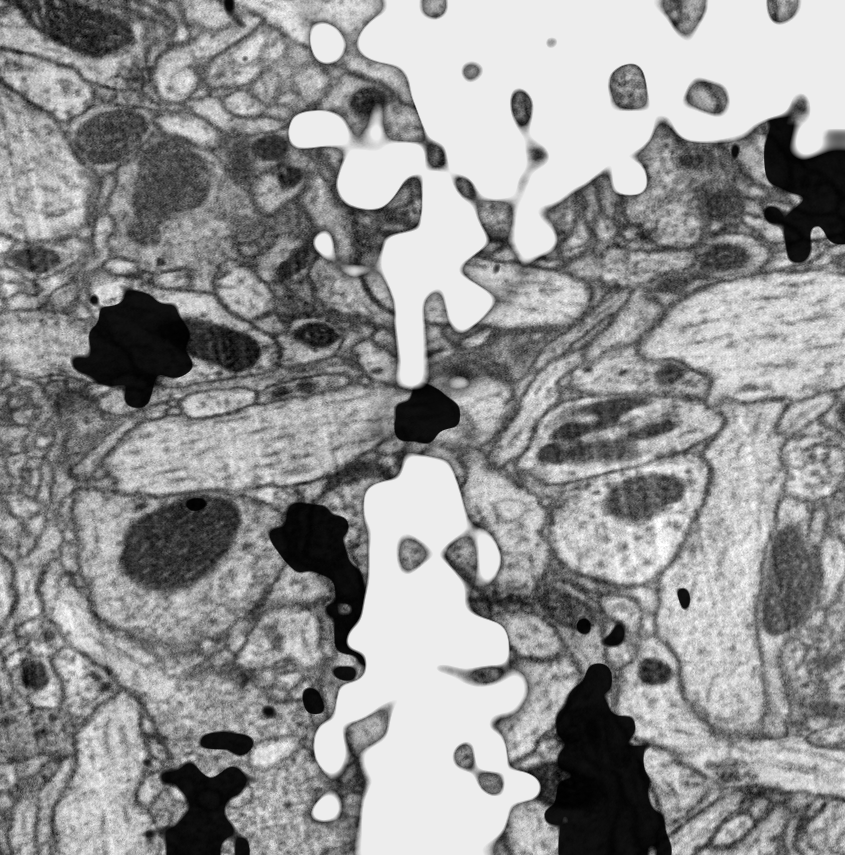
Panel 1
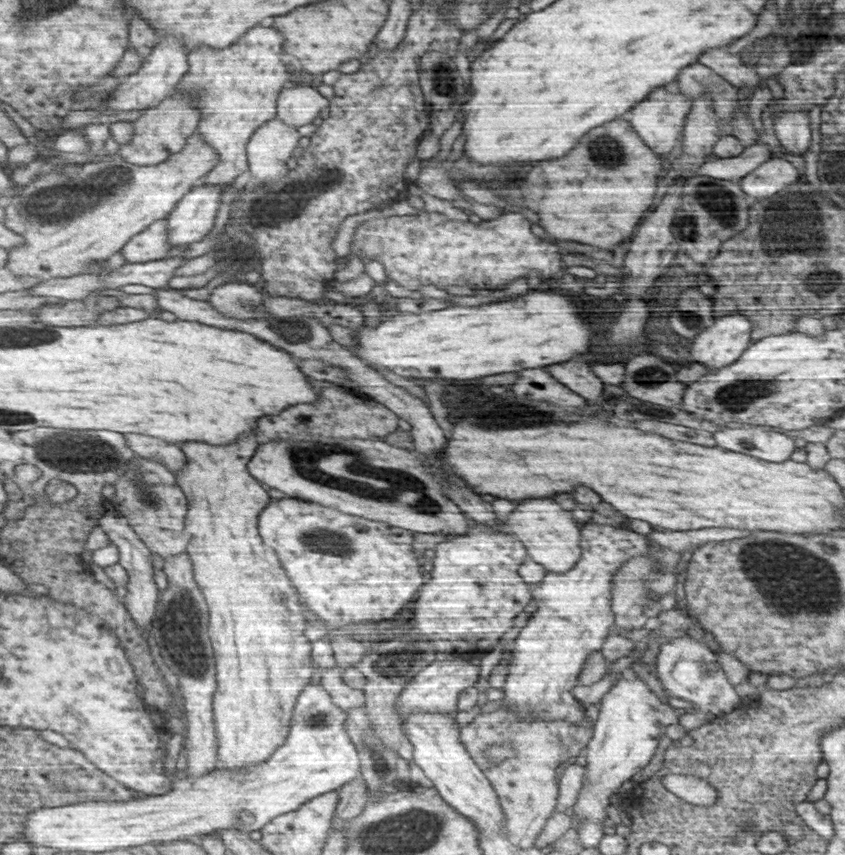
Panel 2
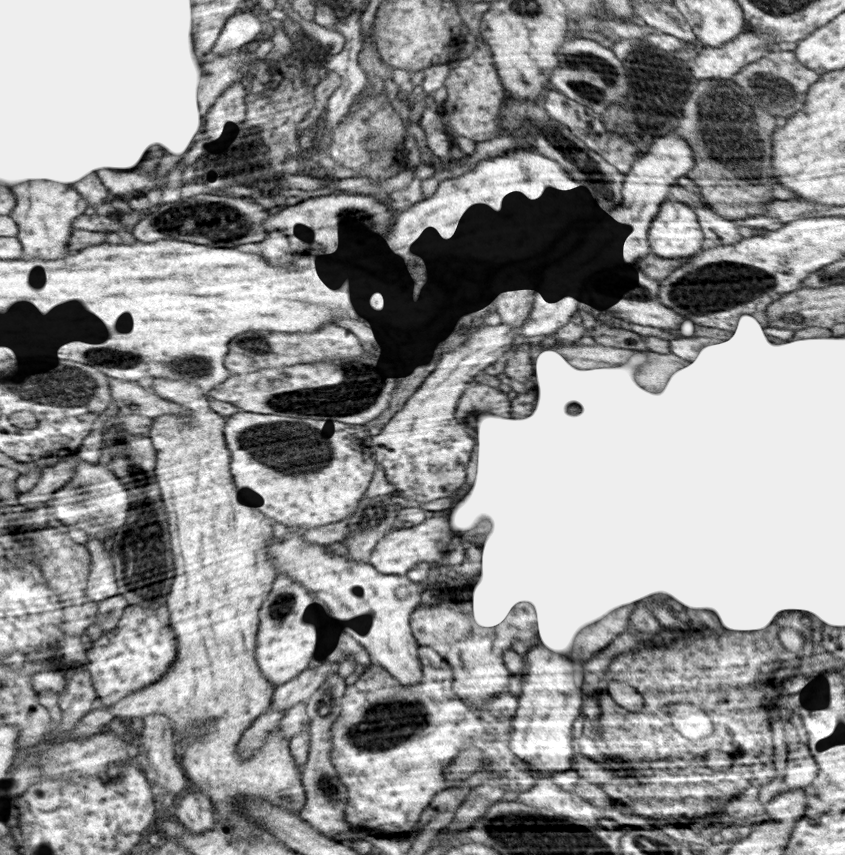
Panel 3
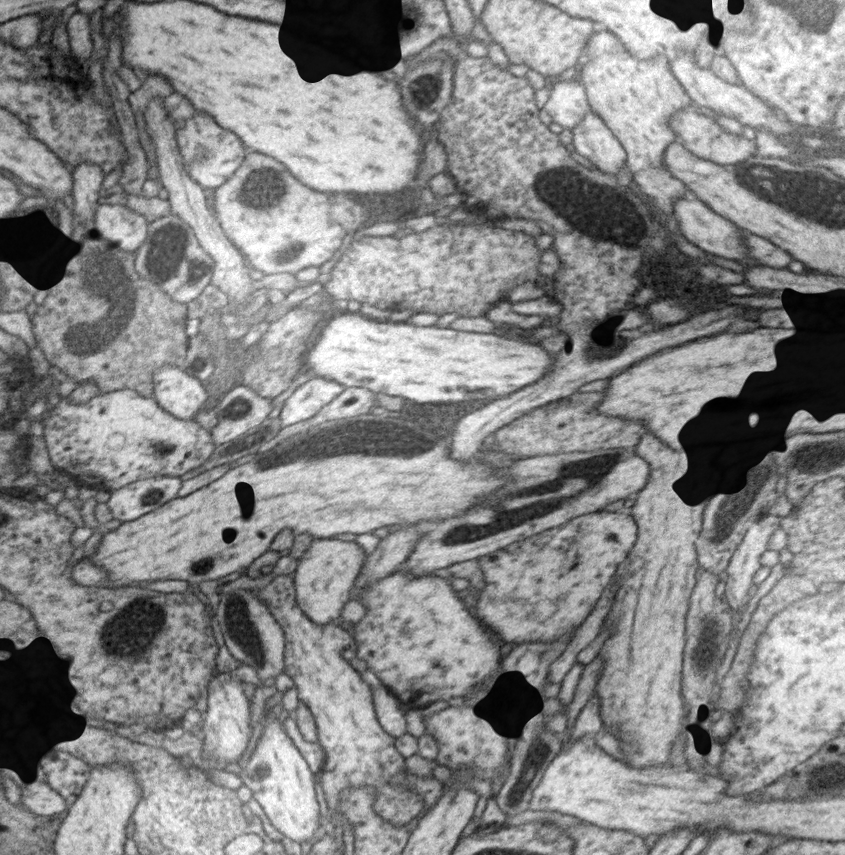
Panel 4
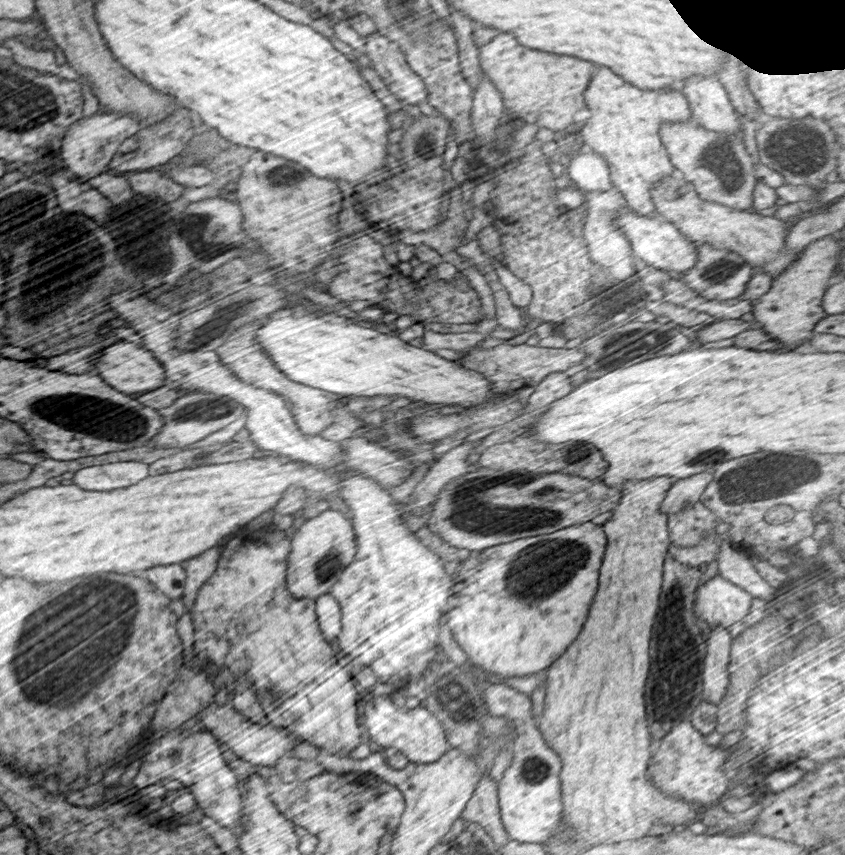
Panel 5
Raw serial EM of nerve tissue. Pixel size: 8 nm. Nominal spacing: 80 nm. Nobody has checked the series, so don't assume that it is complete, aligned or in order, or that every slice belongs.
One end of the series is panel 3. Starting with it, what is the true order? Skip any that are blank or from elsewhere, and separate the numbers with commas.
3, 5, 1, 2, 4

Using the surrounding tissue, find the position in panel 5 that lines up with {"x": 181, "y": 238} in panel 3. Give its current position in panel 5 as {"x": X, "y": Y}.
{"x": 648, "y": 357}

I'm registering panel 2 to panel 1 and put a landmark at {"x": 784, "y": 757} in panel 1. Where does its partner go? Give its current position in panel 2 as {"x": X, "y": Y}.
{"x": 189, "y": 805}

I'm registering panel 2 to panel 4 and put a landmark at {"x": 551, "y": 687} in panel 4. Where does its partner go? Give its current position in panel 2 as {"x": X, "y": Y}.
{"x": 345, "y": 661}

